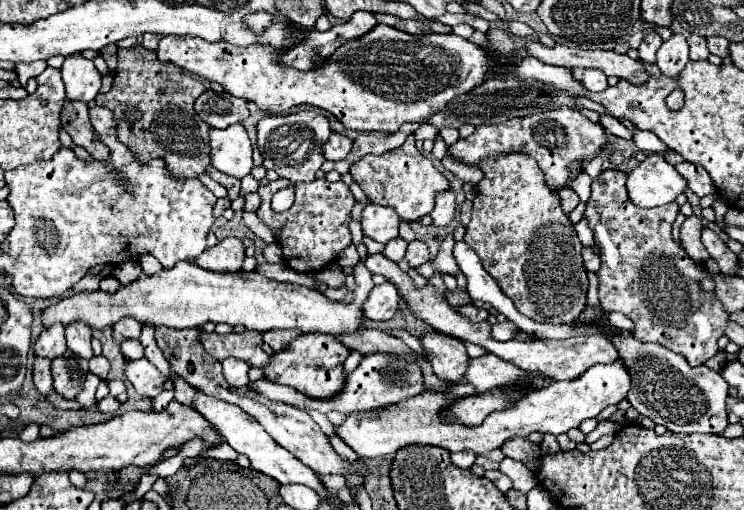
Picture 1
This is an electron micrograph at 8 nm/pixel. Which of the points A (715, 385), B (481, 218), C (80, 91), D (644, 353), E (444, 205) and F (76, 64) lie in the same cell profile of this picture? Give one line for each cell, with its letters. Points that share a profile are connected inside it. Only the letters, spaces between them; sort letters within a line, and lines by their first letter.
A D
B
C F
E

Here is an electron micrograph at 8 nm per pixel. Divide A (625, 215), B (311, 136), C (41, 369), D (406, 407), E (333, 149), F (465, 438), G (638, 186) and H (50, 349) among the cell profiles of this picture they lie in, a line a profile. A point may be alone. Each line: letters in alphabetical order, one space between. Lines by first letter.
A
B
C
D F
E
G
H

